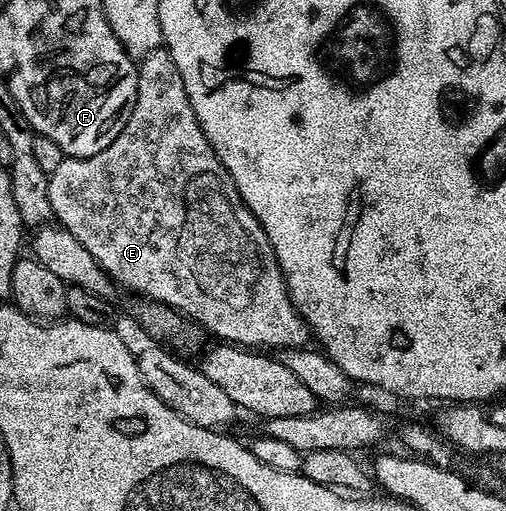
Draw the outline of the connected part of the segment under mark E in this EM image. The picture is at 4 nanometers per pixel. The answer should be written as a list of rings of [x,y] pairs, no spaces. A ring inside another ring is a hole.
[[[161,46],[156,48],[150,54],[146,54],[138,64],[138,90],[136,91],[136,101],[134,102],[134,110],[130,114],[130,118],[126,122],[126,126],[122,130],[122,134],[118,134],[118,138],[114,138],[114,142],[110,142],[110,146],[106,146],[106,150],[98,150],[98,154],[94,154],[90,158],[74,158],[69,156],[62,162],[62,166],[58,166],[58,170],[54,170],[48,178],[50,186],[50,206],[52,207],[52,215],[55,223],[60,227],[70,230],[70,234],[74,234],[74,238],[78,238],[78,242],[82,242],[82,246],[86,246],[86,250],[90,250],[90,254],[94,254],[94,262],[98,262],[98,266],[102,266],[102,270],[106,270],[111,276],[113,283],[119,287],[124,286],[126,289],[136,292],[135,295],[144,297],[145,299],[158,301],[160,304],[168,305],[177,312],[183,313],[188,319],[195,321],[209,335],[216,335],[217,339],[225,343],[233,343],[237,346],[247,348],[261,348],[264,350],[281,350],[283,348],[299,348],[307,345],[310,340],[310,329],[305,324],[304,319],[300,317],[300,312],[293,306],[292,300],[289,298],[288,287],[285,285],[284,275],[281,273],[280,264],[277,256],[274,254],[273,247],[266,238],[266,230],[263,230],[261,223],[258,222],[254,214],[242,202],[242,198],[238,194],[238,190],[234,186],[234,182],[230,178],[230,174],[226,170],[226,166],[222,166],[222,162],[218,158],[218,154],[214,154],[214,150],[210,146],[210,142],[206,138],[206,134],[202,130],[202,126],[198,122],[198,118],[194,114],[194,106],[190,106],[190,98],[186,94],[186,86],[182,86],[182,74],[178,74],[178,66],[174,66],[174,58],[170,58],[167,48]]]

